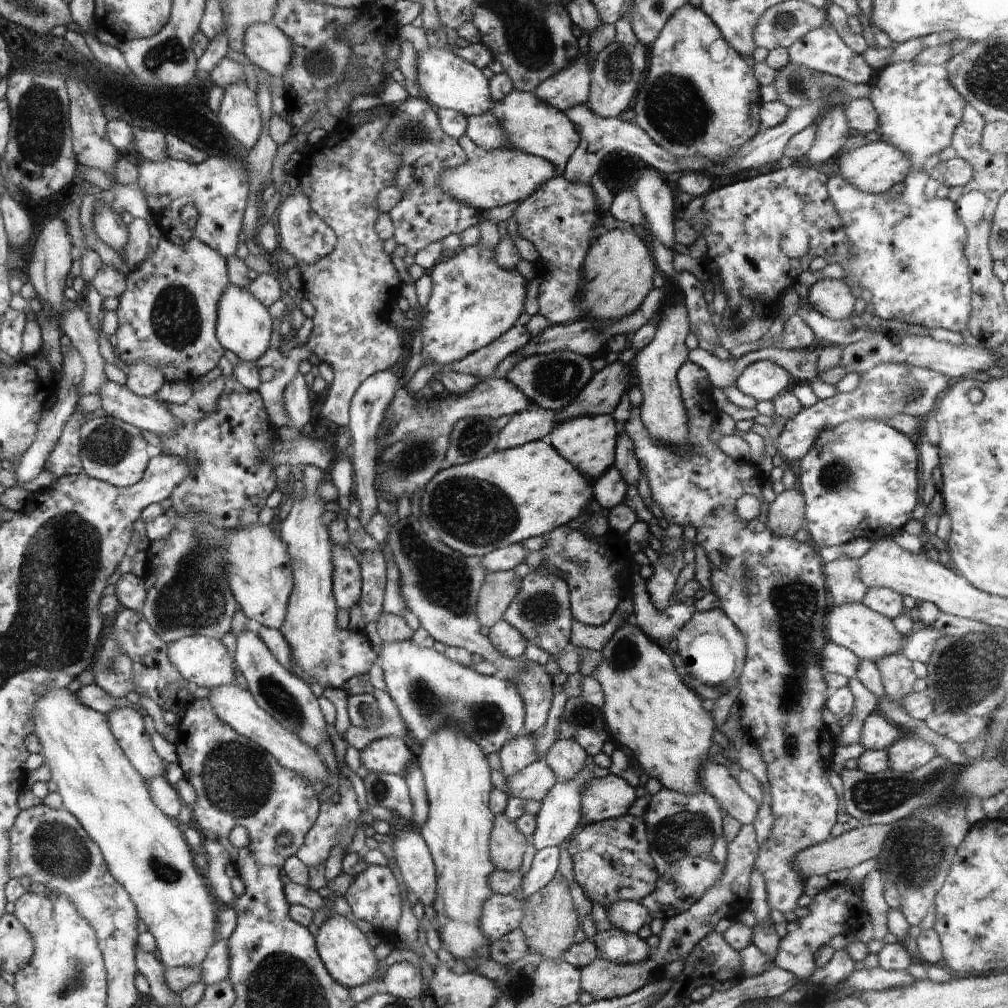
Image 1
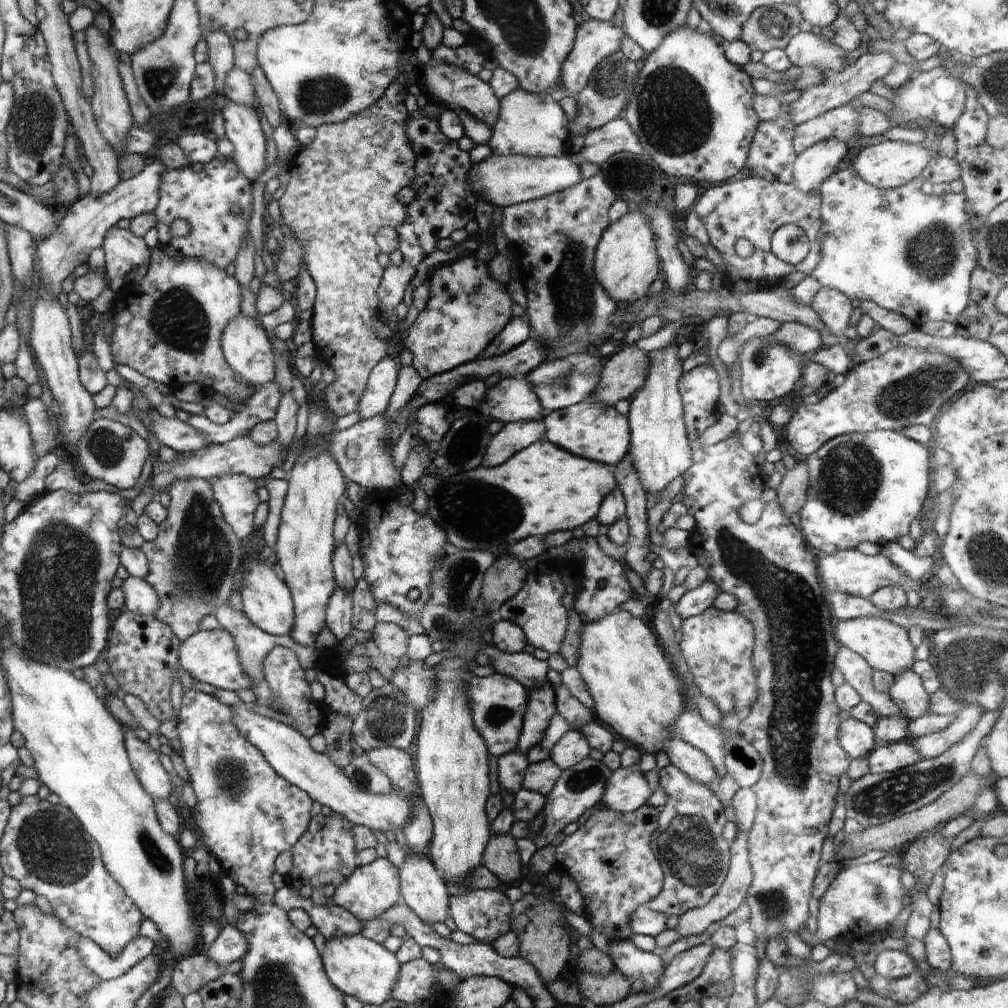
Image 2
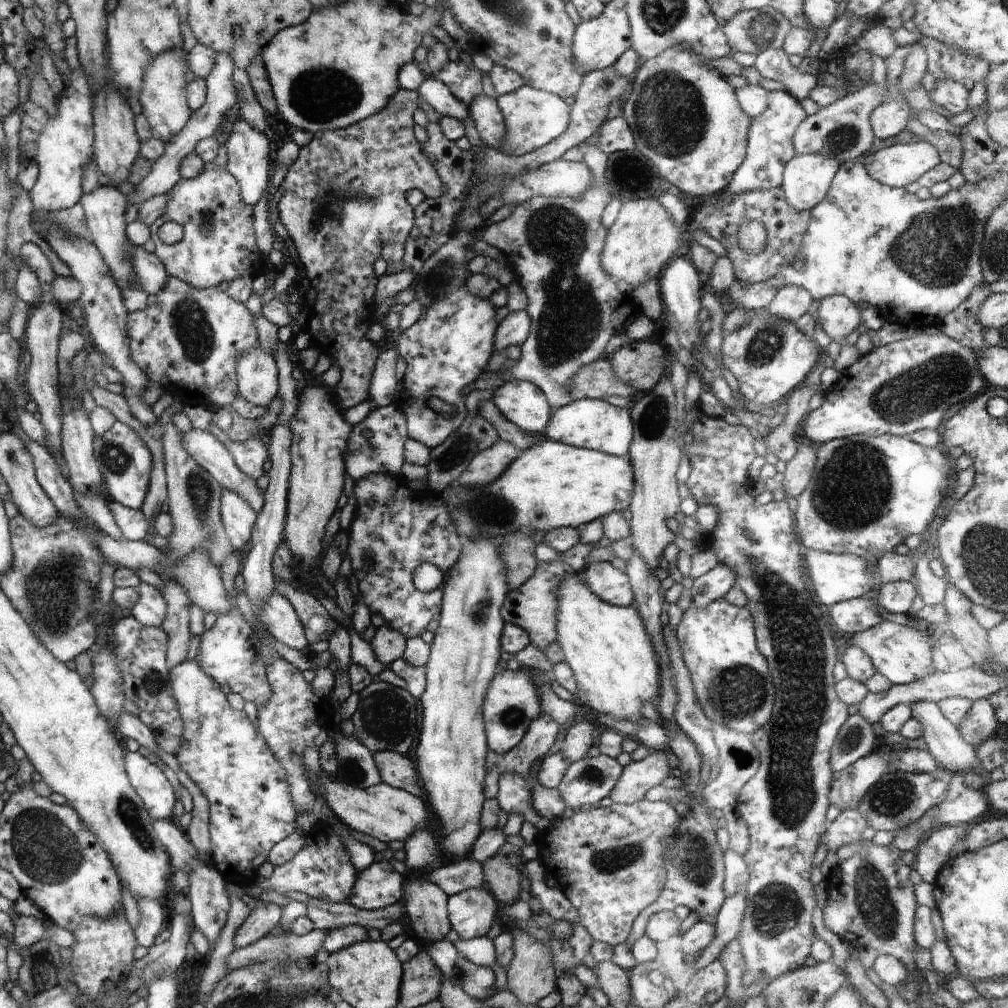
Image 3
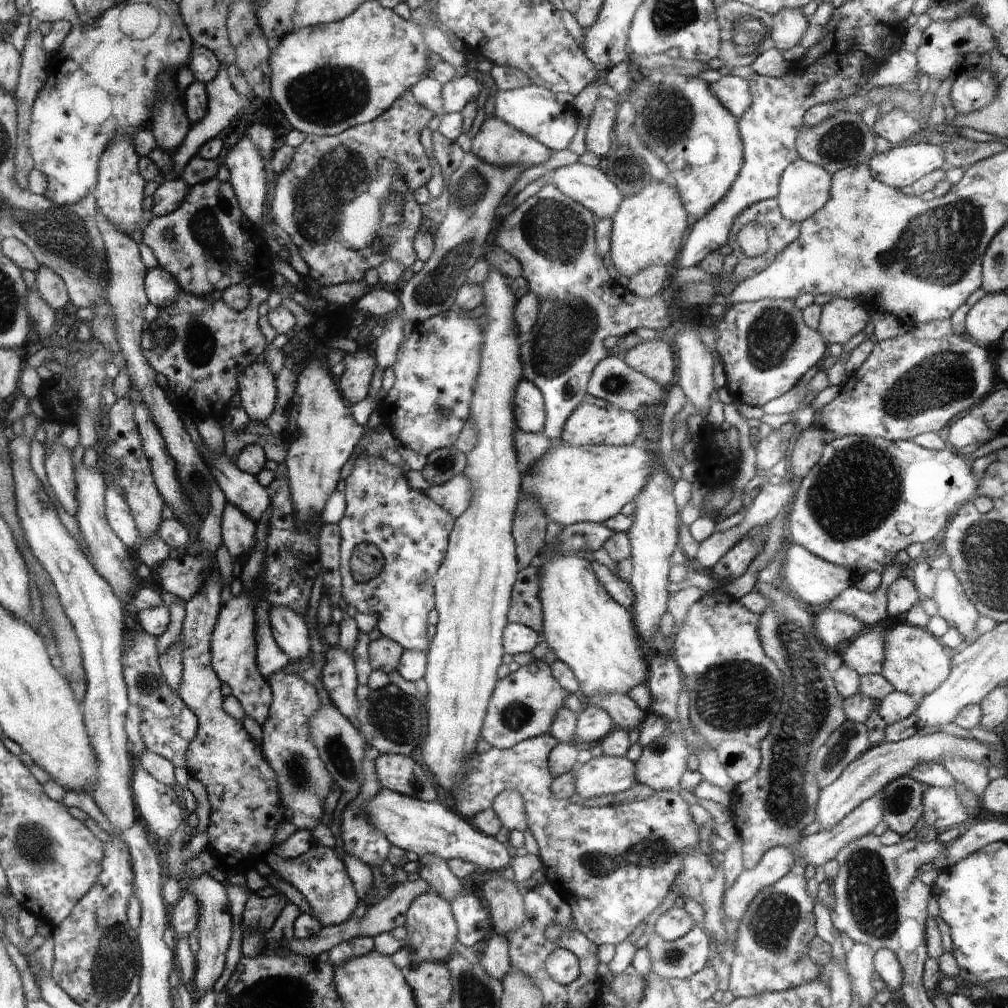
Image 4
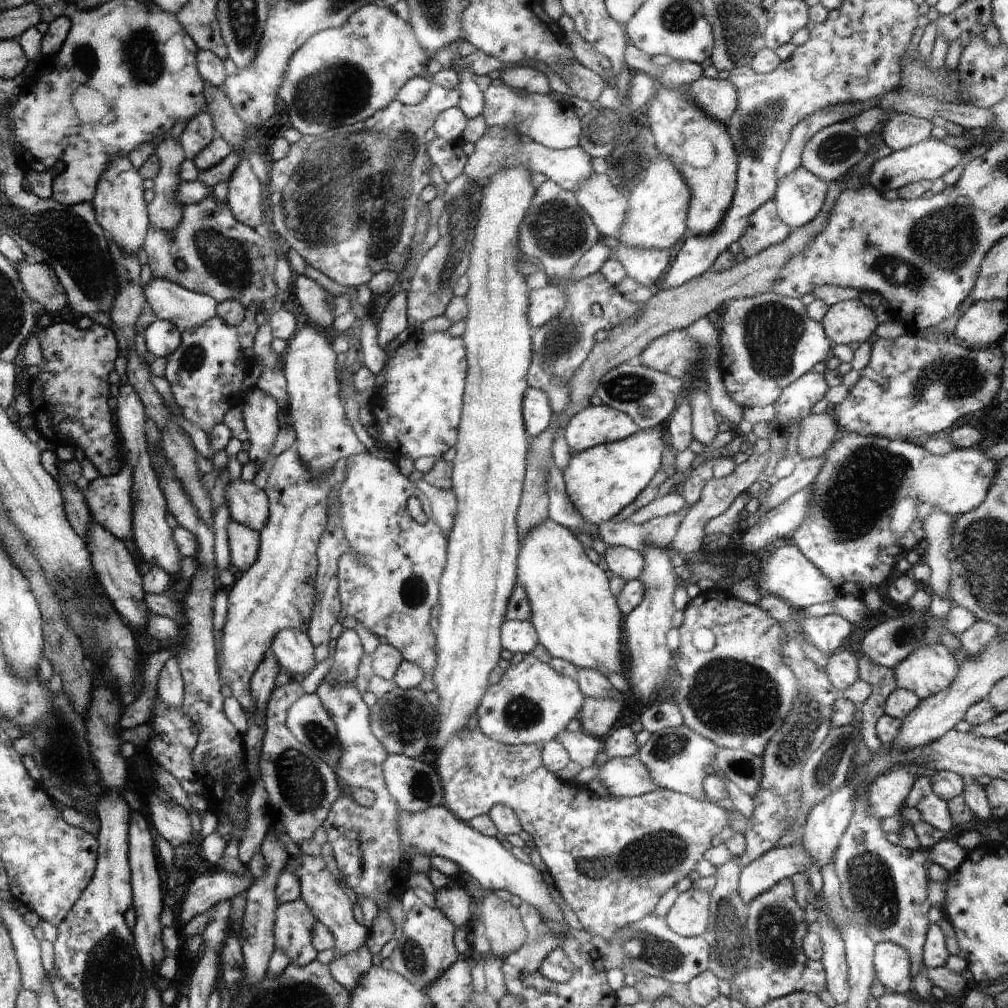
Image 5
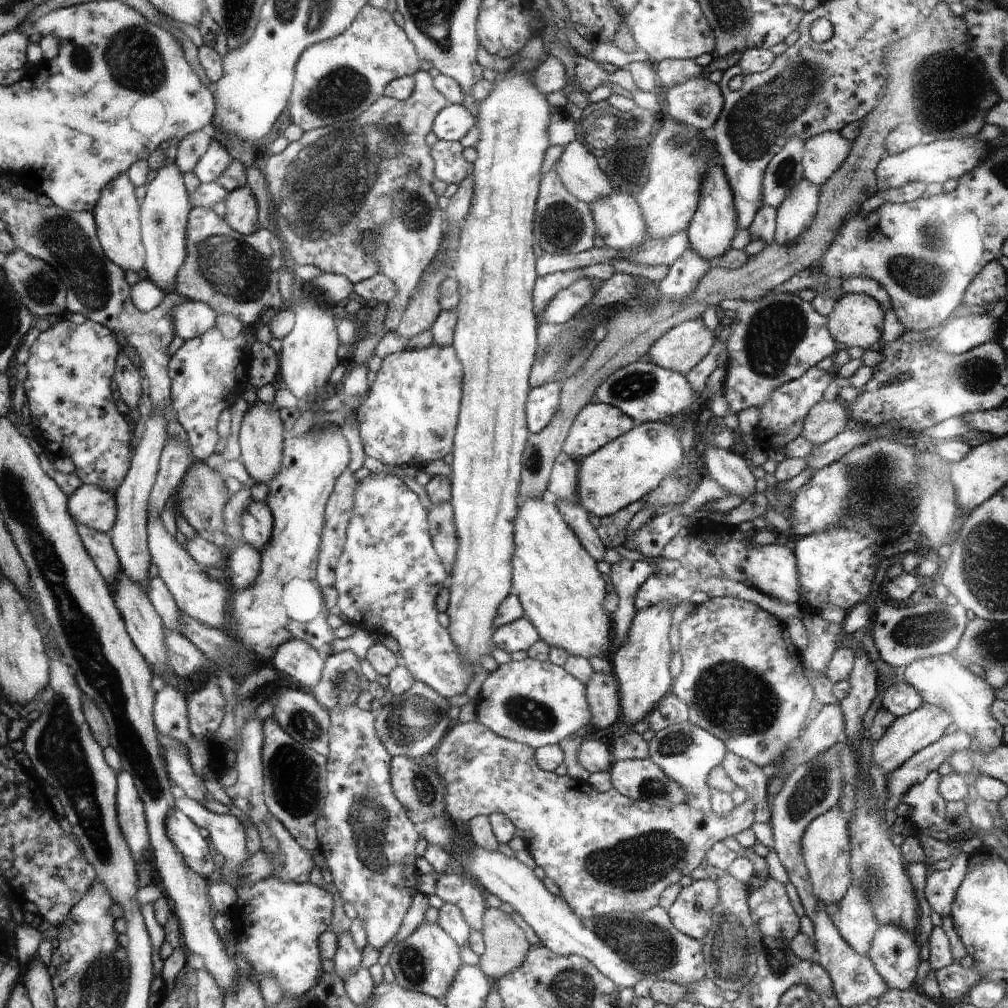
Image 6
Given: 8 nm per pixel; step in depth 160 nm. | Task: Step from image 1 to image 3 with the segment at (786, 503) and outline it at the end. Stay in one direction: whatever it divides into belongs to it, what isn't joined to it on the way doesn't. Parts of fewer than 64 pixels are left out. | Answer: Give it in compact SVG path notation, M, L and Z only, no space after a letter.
M800 440L796 455L786 464L783 485L786 495L797 498L804 492L814 474L816 467L816 447Z

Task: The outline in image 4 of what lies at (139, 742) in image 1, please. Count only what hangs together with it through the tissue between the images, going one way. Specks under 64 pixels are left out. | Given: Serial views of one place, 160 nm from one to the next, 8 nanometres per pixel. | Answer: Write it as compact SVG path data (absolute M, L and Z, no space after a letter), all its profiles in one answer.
M135 762L131 786L134 801L148 831L158 838L170 840L170 834L182 822L182 808L178 804L180 797L176 796L172 787L150 776L138 762Z

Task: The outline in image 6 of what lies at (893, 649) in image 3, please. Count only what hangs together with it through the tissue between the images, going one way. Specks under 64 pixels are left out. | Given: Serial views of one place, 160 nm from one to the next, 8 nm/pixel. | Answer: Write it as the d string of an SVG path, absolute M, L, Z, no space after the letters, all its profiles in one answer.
M946 654L942 658L924 658L914 662L899 672L899 677L916 688L924 703L938 708L938 712L948 716L952 720L950 724L956 726L956 732L978 734L978 740L970 744L971 748L996 748L1003 743L1005 727L996 722L991 714L991 706L996 700L994 690L982 678L954 660L951 654Z

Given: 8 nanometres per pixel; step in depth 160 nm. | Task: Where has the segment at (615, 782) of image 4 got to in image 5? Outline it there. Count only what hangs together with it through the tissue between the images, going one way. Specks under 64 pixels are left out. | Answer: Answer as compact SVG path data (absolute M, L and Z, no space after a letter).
M612 758L602 766L588 766L578 772L576 780L588 785L590 780L598 780L611 796L640 797L660 790L658 782L652 780L650 768L640 758Z

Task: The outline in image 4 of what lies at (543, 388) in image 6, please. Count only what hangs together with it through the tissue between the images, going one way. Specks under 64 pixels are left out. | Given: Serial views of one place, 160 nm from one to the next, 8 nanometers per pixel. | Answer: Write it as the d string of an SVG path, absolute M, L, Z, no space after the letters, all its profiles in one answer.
M523 379L516 388L513 410L517 429L535 435L543 433L546 421L544 398L527 379Z

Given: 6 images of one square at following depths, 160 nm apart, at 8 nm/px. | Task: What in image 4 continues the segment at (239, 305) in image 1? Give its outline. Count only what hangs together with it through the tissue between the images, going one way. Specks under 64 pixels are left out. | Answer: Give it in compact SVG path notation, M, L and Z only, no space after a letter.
M258 362L241 376L242 408L252 422L268 420L276 404L276 384L272 370L265 362Z

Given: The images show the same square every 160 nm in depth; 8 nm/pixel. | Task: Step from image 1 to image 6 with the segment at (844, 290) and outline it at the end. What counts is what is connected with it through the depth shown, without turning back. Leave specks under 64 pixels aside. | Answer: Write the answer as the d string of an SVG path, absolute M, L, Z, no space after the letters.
M846 293L827 317L828 330L838 347L877 349L882 343L884 310L863 293Z

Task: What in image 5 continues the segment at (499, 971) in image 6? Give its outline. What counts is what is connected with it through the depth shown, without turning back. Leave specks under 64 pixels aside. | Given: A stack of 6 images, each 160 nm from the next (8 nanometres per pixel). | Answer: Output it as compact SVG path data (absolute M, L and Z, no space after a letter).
M485 891L480 908L480 920L484 923L486 939L490 944L489 953L505 959L512 952L518 952L526 942L526 928L519 908L502 900L495 892Z

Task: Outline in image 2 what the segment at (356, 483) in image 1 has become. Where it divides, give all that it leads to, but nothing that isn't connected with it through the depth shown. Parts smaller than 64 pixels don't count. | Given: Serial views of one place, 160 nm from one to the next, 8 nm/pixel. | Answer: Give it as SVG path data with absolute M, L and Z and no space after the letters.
M388 356L374 366L357 408L360 421L383 415L387 411L390 397L397 383L398 373L396 363Z

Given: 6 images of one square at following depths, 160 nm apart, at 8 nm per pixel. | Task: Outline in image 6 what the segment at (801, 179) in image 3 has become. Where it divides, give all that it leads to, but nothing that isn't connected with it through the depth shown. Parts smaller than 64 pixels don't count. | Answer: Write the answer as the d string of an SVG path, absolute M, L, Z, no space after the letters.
M800 180L778 206L774 243L794 244L810 228L818 208L818 190L808 180Z

